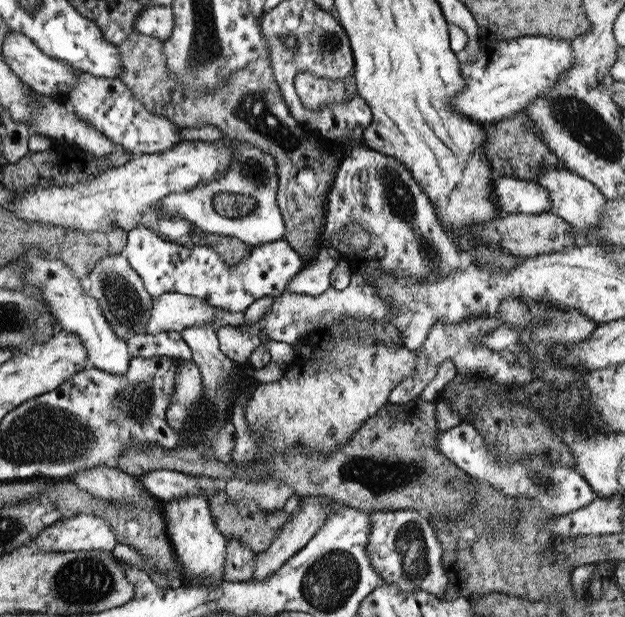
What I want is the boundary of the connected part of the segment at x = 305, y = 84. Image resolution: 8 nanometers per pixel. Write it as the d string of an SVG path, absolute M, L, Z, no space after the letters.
M304 71L295 76L295 93L300 97L303 107L317 110L324 106L324 103L344 103L351 100L357 95L357 86L350 77L343 81L333 81Z

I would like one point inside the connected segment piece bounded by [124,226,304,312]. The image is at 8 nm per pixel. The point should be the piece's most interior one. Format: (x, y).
(164, 267)

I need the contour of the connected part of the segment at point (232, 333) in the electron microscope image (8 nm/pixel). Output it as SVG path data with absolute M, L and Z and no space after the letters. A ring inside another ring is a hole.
M224 326L217 329L219 347L221 351L237 363L249 360L250 354L254 352L260 344L260 339L246 328L232 328Z

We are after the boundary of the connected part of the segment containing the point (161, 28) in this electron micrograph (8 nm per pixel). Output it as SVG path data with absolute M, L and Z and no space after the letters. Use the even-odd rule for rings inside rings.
M171 6L145 7L135 19L135 30L141 35L166 40L174 30L174 15Z

